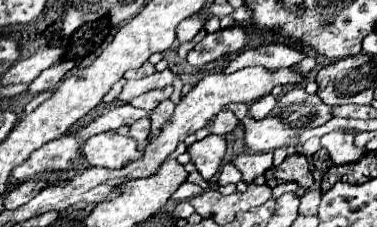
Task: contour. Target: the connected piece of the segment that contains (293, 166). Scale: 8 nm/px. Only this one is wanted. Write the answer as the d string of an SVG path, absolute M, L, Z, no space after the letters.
M301 154L287 156L281 162L279 168L273 168L271 172L267 170L265 172L265 178L267 178L267 184L271 180L277 182L277 184L281 184L281 182L297 182L303 188L309 188L313 184L313 176L311 176L311 170L309 170L309 162Z

